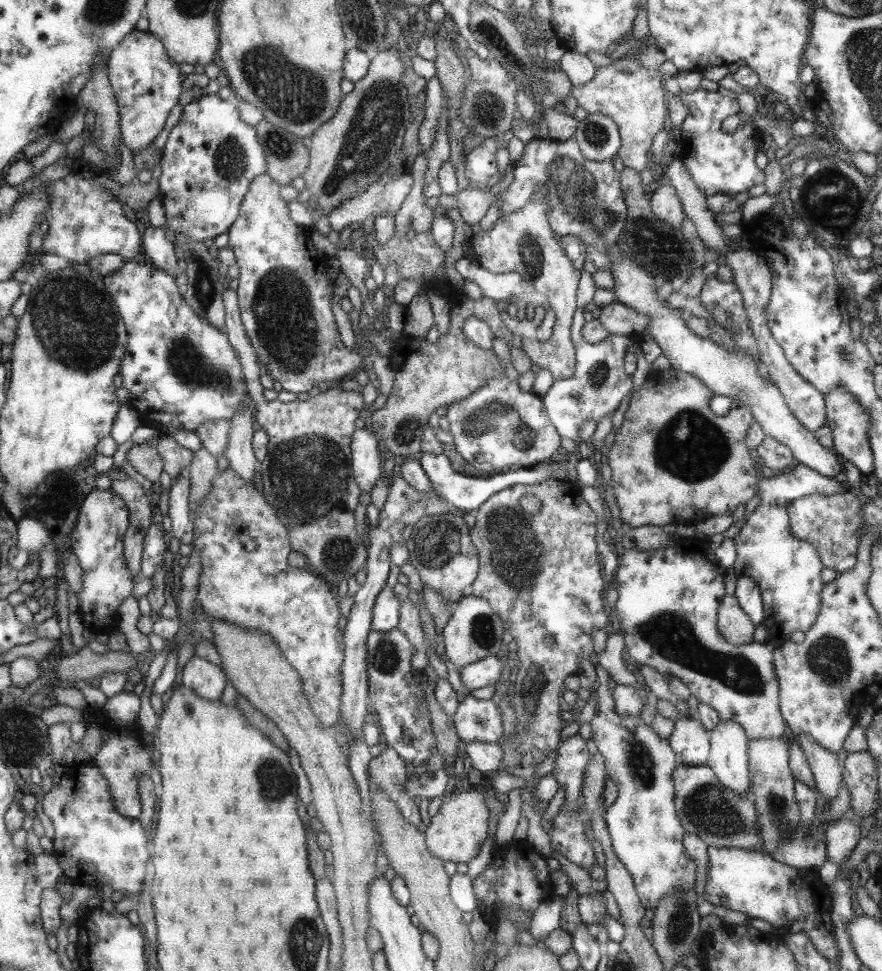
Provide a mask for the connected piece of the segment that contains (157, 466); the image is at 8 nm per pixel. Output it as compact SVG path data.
M148 443L133 445L127 452L127 461L136 472L142 474L152 483L158 482L160 474L164 471L164 461L158 454L157 448L148 445Z

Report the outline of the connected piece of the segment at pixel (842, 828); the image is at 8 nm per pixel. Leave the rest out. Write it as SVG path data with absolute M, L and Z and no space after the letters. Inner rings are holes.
M842 818L838 821L828 823L824 839L829 845L829 858L832 863L841 868L848 859L848 855L860 842L860 819L856 820Z

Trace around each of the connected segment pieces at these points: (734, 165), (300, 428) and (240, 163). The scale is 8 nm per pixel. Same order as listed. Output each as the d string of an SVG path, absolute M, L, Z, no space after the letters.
M698 89L692 94L679 94L681 100L688 104L690 113L681 125L680 158L688 167L696 186L707 196L723 194L734 196L738 192L746 192L756 184L764 182L764 170L760 169L754 158L759 151L763 132L752 126L752 122L742 122L736 132L730 134L722 131L722 120L732 116L740 107L737 99Z
M226 288L223 292L225 307L224 330L229 335L229 340L240 357L245 381L248 382L249 395L252 397L255 420L267 432L269 443L267 455L258 471L262 475L262 493L266 501L273 505L278 512L278 519L289 528L289 537L292 541L292 551L298 551L308 557L308 567L318 572L322 579L330 580L334 586L339 586L340 581L351 576L356 576L358 570L366 565L366 556L369 556L367 542L358 544L356 536L356 520L354 508L358 506L360 498L360 484L354 476L352 468L352 442L354 431L357 430L356 420L362 416L366 409L363 401L363 391L346 391L342 386L332 386L322 394L312 396L307 400L296 399L289 403L279 399L266 400L263 395L264 388L260 383L260 369L257 361L257 352L245 331L244 322L241 320L240 298L237 290Z
M205 94L194 98L183 106L179 123L170 131L161 153L161 178L159 180L160 196L165 208L166 222L164 228L174 233L185 234L192 241L216 239L222 233L228 233L241 216L241 206L250 183L258 175L267 174L269 170L268 154L265 152L260 136L256 136L254 126L246 124L238 110L224 102L218 94Z

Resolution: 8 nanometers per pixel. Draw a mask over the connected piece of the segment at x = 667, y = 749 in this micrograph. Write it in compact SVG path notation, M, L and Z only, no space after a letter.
M606 684L600 690L596 690L595 694L598 706L589 723L593 735L591 740L598 747L598 753L605 759L607 776L618 786L619 791L614 804L607 810L604 821L612 839L612 849L633 876L642 906L654 910L662 899L672 895L674 889L684 891L694 889L692 885L696 886L696 864L690 860L688 852L682 846L685 826L680 824L681 817L674 810L672 774L676 771L679 759L669 745L669 740L660 738L641 716L622 717L616 712L616 701Z

